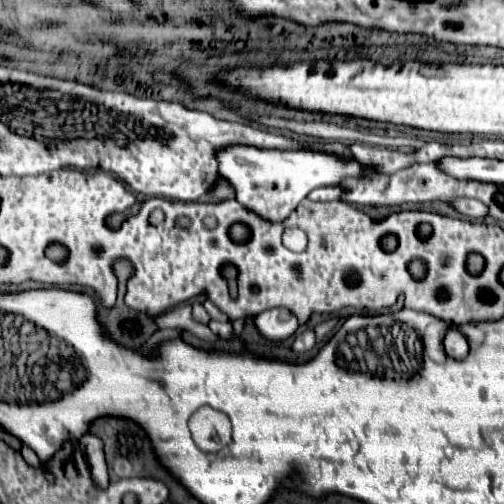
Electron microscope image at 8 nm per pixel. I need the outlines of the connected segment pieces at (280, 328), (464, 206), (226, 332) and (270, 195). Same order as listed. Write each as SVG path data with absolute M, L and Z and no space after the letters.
M270 308L256 316L256 326L262 336L270 340L284 340L296 332L298 320L288 308Z
M452 198L450 206L456 212L460 212L460 214L464 214L468 218L478 218L478 220L482 220L486 216L486 212L488 212L486 206L480 200L472 200L472 198Z
M210 320L211 331L221 337L221 338L228 338L228 337L234 337L236 338L235 331L233 329L233 326L230 321L226 322L218 322L214 320Z
M232 144L216 152L216 162L218 174L234 186L236 200L268 222L284 222L314 188L336 186L344 178L358 178L368 172L368 168L352 158L346 160L312 150L264 150Z

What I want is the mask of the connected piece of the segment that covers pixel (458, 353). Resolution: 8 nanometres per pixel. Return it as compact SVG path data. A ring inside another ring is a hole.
M450 328L444 336L444 350L450 358L462 360L464 356L468 356L468 342L456 328Z

